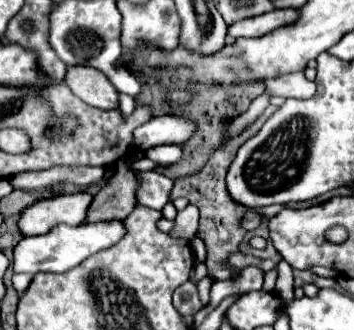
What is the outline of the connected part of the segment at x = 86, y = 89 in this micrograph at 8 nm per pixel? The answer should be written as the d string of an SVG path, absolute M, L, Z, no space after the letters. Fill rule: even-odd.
M70 66L64 84L86 104L102 110L118 108L118 90L110 84L104 72L92 66Z

